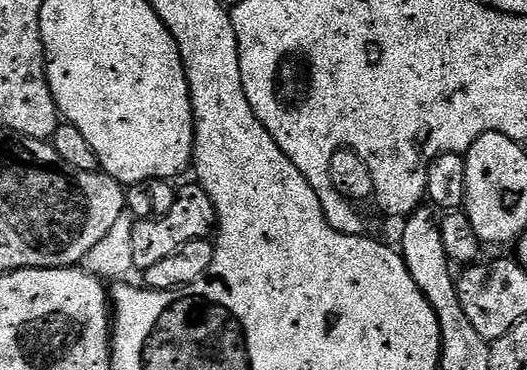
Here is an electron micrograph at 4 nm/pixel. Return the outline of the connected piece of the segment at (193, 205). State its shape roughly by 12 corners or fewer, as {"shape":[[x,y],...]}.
{"shape":[[197,181],[173,209],[133,225],[133,265],[148,271],[189,241],[211,239],[219,218]]}

